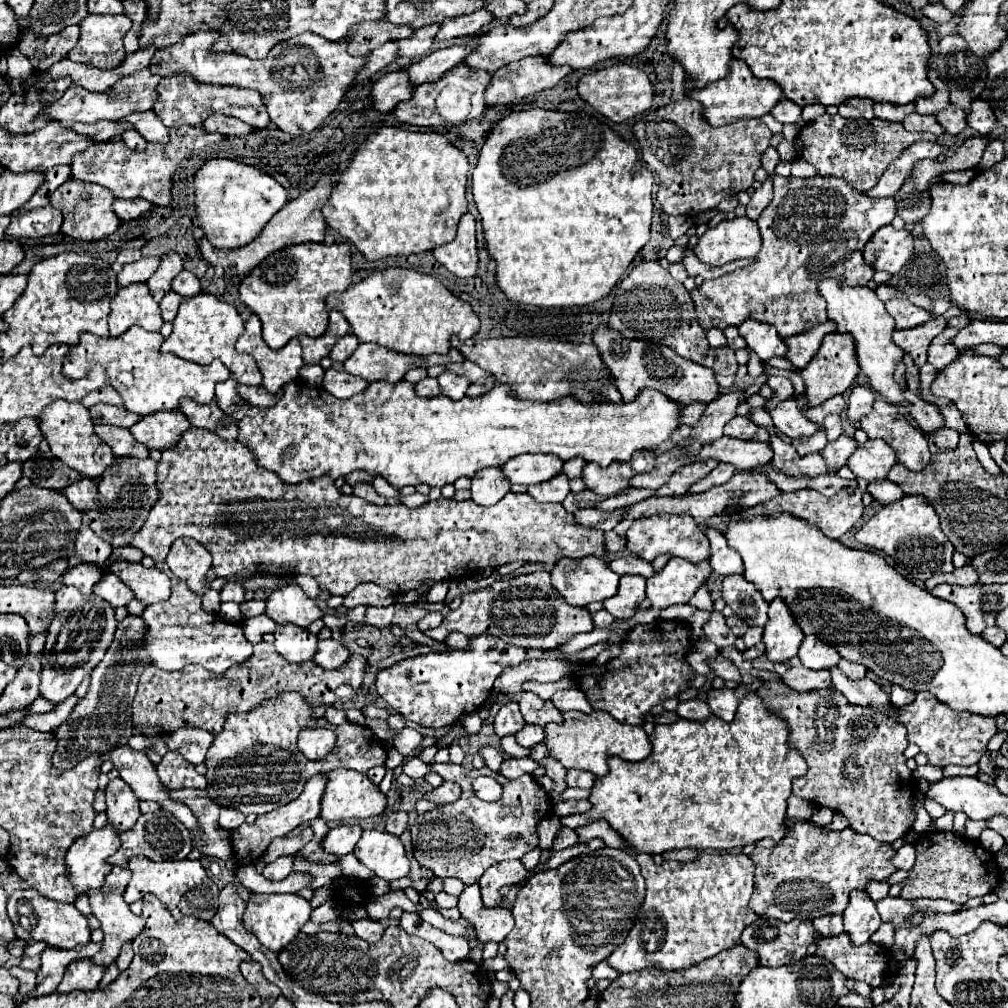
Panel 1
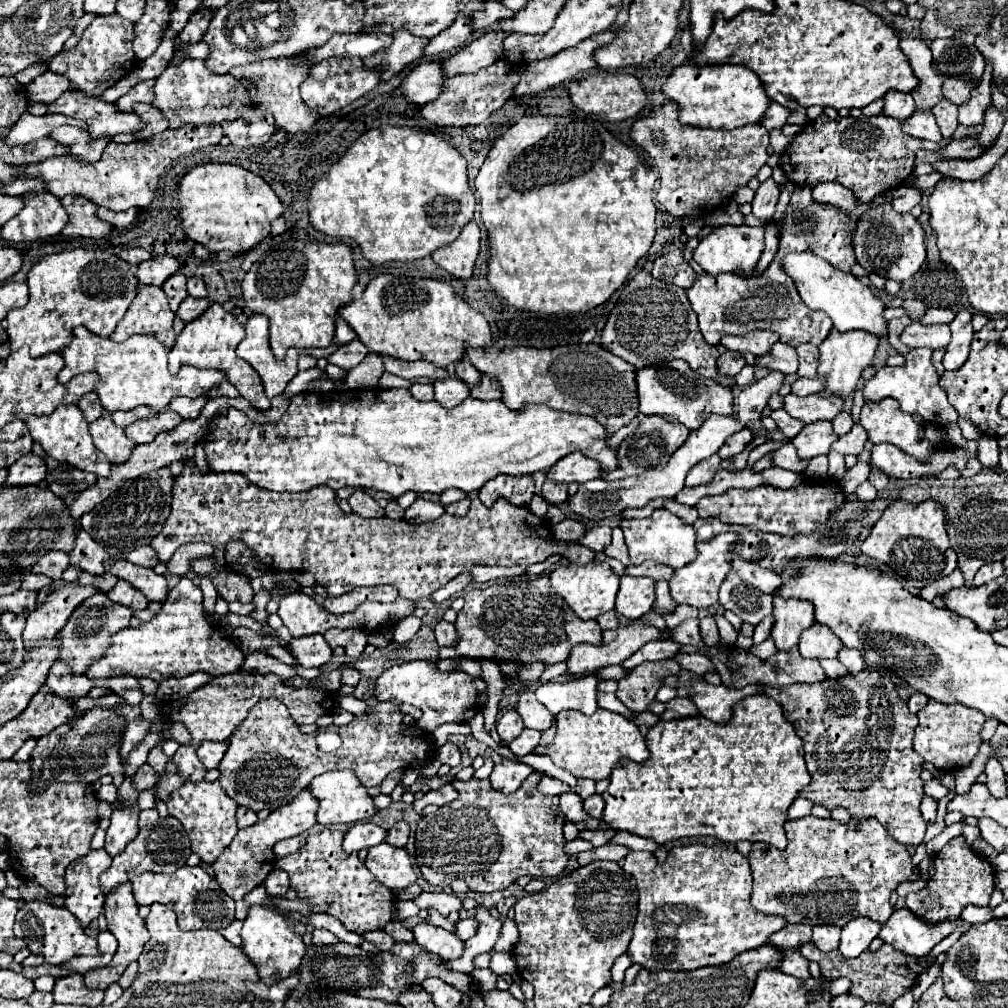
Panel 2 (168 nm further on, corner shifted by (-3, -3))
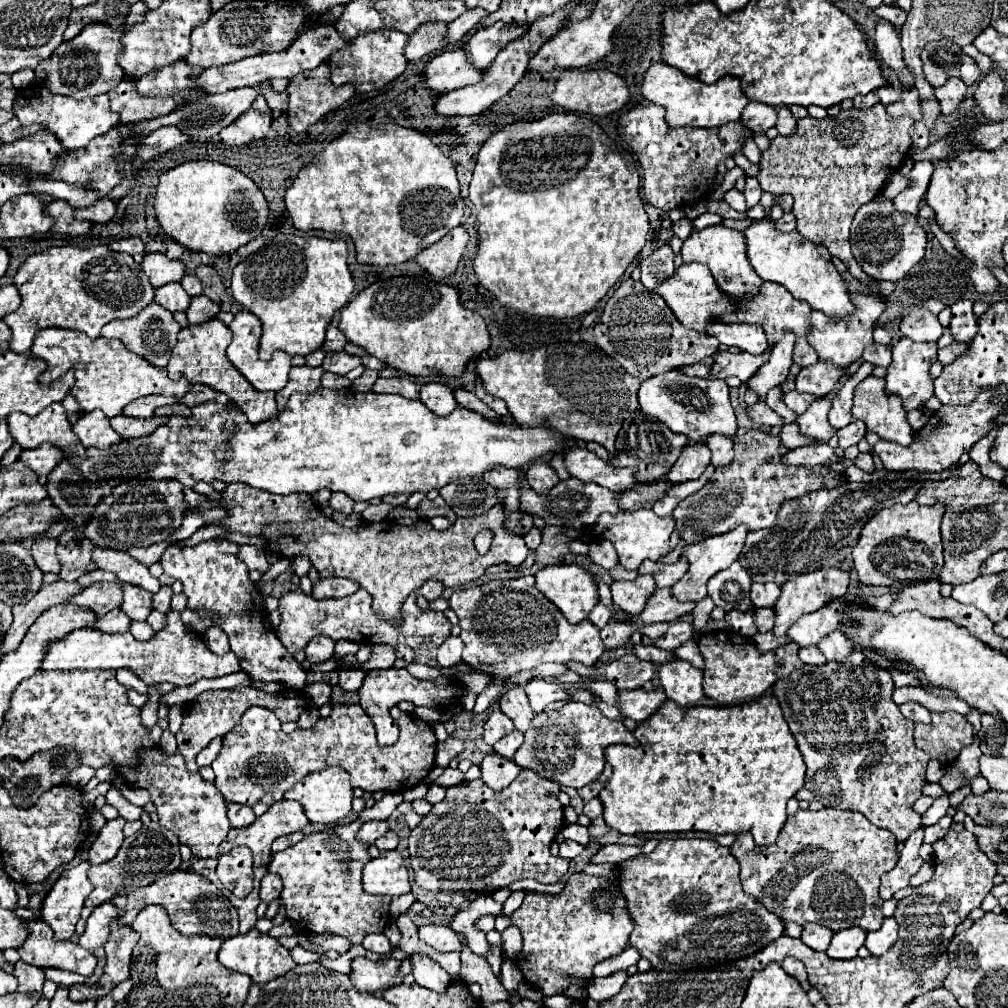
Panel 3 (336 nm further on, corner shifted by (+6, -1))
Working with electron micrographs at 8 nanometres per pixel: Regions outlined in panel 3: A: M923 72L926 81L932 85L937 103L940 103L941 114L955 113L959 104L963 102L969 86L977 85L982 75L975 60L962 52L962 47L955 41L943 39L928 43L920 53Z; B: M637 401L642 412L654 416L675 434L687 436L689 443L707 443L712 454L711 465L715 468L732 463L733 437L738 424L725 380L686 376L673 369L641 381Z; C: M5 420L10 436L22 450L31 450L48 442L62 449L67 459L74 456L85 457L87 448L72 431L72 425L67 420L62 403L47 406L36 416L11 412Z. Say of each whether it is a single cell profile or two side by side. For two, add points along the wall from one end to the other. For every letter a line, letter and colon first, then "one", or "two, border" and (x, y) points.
A: two, border (968, 87), (959, 77), (953, 76), (935, 89)
B: two, border (732, 439), (725, 435), (712, 434), (706, 439), (707, 442)
C: one

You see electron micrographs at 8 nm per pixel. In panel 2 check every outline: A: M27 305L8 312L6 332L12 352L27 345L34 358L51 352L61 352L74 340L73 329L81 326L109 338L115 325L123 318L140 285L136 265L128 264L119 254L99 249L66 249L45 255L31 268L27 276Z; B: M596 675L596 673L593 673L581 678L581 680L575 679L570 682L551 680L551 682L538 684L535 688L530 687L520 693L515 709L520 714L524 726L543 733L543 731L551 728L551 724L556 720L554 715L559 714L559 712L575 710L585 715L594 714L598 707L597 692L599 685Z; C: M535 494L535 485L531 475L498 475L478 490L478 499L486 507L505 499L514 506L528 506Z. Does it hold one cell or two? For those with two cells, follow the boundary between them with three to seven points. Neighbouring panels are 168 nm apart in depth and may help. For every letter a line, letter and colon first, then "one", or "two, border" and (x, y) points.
A: one
B: two, border (534, 688), (533, 692), (536, 699), (553, 715)
C: one

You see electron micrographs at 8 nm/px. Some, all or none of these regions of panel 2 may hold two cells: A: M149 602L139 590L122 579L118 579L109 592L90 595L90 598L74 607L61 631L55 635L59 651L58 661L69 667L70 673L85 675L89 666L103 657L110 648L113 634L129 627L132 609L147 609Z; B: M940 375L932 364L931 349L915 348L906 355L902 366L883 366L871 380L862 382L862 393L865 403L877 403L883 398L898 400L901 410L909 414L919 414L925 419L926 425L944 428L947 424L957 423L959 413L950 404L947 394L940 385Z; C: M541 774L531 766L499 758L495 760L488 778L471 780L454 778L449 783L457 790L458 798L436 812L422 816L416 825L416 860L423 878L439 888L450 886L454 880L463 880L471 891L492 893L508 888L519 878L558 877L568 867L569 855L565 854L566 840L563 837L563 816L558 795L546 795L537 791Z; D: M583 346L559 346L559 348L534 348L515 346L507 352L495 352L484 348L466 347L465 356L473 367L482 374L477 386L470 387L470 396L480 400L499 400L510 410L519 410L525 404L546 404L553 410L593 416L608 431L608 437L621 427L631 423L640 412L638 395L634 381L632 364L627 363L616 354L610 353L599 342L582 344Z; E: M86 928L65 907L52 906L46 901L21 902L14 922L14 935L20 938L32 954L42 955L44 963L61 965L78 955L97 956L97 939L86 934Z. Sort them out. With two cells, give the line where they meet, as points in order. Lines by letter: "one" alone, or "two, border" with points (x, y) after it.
A: two, border (106, 593), (116, 603), (121, 603), (131, 609)
B: one
C: two, border (533, 770), (519, 787), (510, 793), (503, 793), (495, 789), (488, 780), (488, 777)
D: two, border (482, 375), (492, 376), (497, 381), (500, 387), (501, 398)
E: one

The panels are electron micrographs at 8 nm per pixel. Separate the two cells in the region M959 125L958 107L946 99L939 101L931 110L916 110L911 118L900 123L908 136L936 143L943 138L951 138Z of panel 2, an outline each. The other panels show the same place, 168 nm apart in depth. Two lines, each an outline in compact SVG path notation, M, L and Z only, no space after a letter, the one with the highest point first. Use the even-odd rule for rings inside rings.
M942 99L931 109L931 112L935 116L943 138L951 138L960 125L956 104L953 101Z
M916 110L913 116L900 123L905 134L912 138L940 143L943 136L931 110Z

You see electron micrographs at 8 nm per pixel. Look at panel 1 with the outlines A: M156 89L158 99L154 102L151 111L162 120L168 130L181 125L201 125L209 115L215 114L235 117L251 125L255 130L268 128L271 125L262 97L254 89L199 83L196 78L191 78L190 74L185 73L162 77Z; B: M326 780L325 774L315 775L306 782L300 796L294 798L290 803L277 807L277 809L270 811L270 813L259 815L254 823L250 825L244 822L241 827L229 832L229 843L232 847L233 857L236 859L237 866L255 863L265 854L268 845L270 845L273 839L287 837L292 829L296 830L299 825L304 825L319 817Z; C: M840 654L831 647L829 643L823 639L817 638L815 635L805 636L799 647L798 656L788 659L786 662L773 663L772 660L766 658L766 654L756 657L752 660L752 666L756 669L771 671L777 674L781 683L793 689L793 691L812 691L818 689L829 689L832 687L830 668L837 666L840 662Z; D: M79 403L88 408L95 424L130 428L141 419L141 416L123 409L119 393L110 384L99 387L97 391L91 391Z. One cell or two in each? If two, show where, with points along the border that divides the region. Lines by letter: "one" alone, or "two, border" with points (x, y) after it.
A: one
B: one
C: two, border (798, 656), (799, 660), (809, 668), (825, 668), (828, 670)
D: two, border (122, 407), (113, 404), (96, 403), (89, 410)

